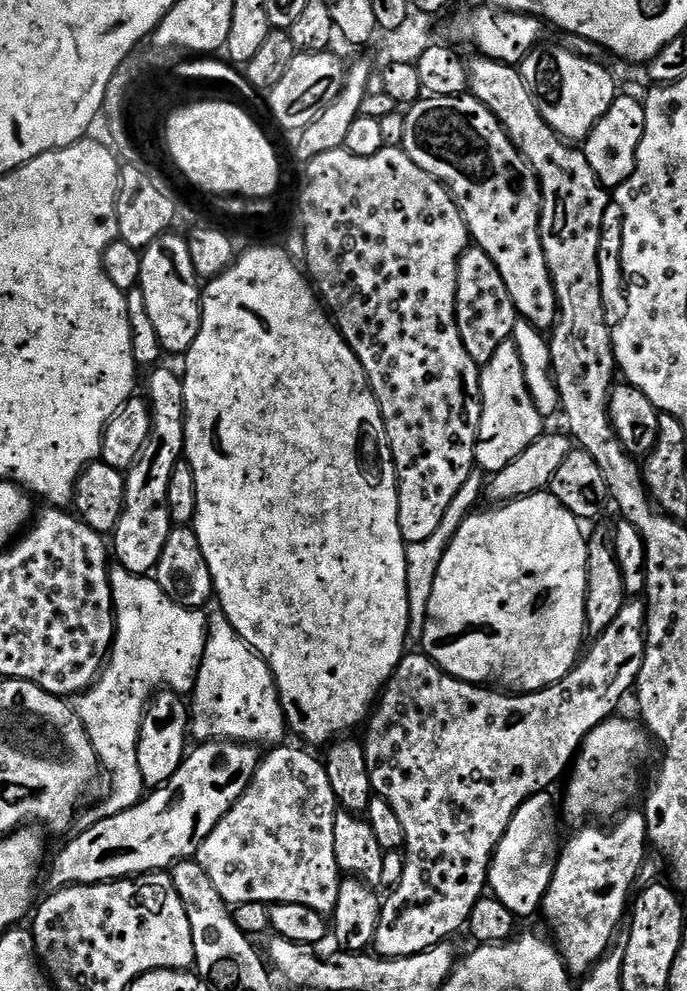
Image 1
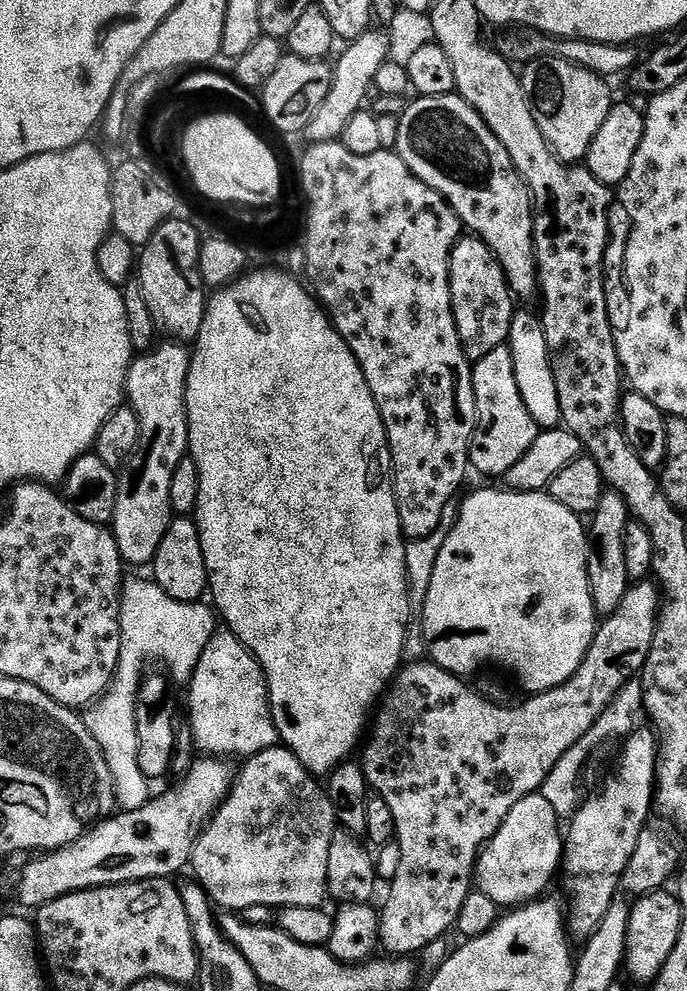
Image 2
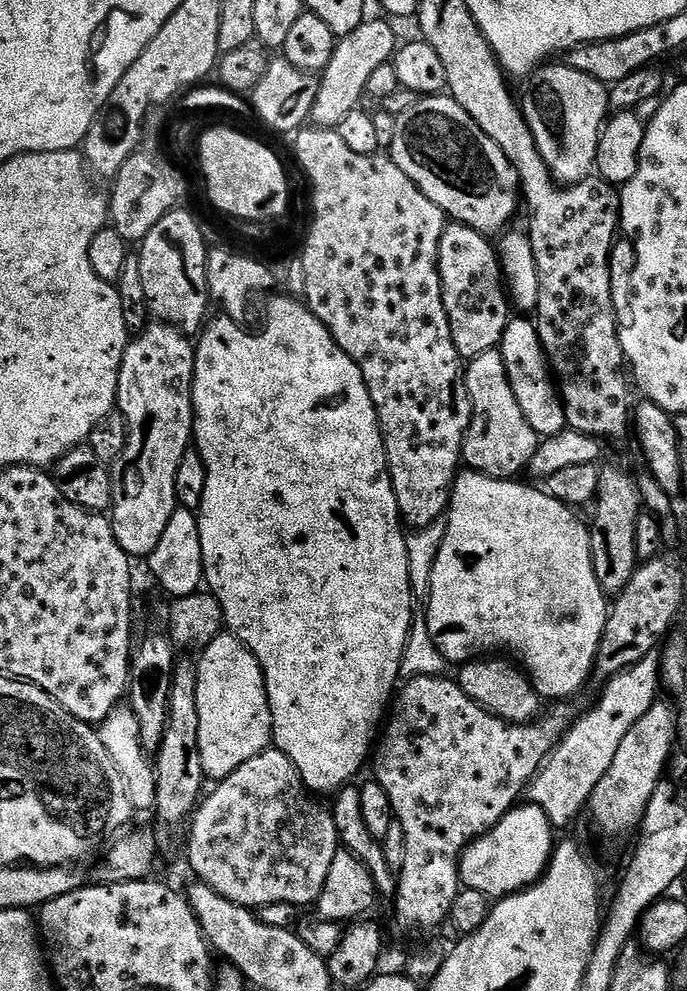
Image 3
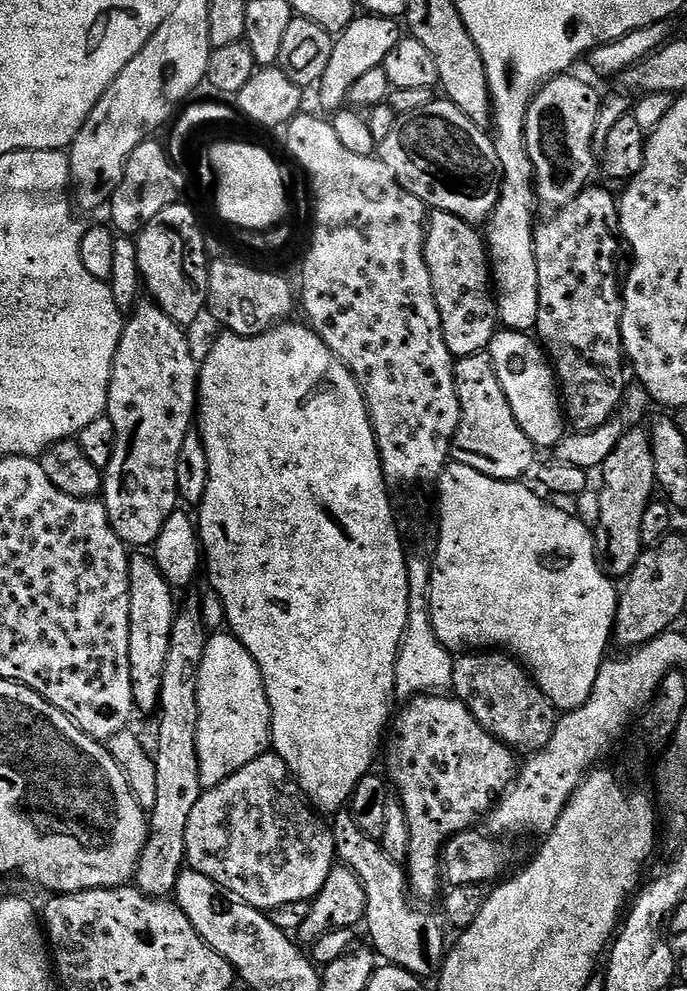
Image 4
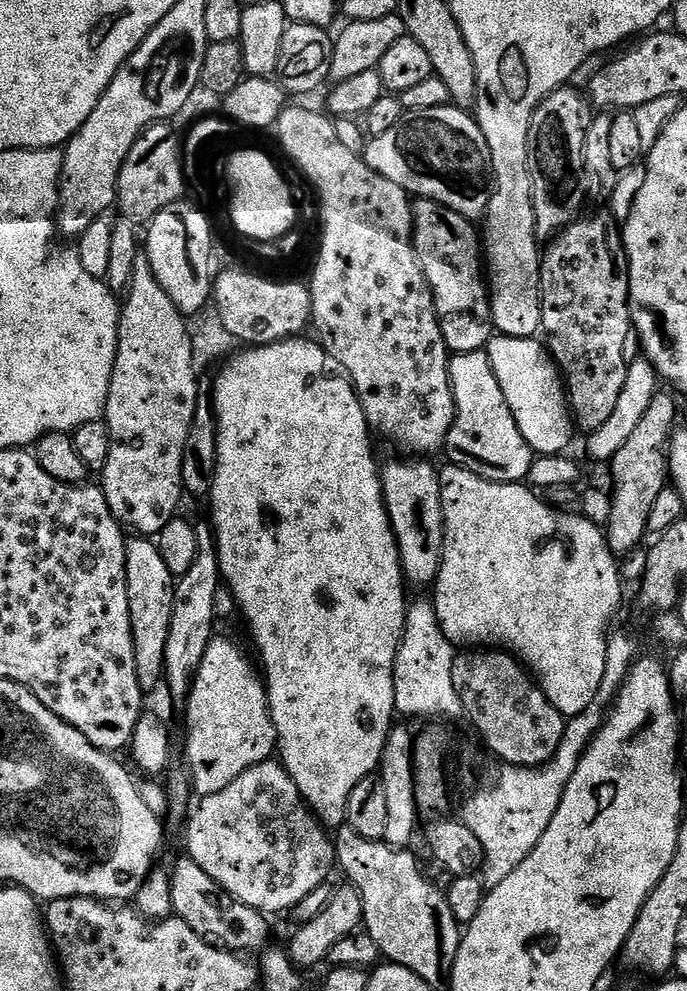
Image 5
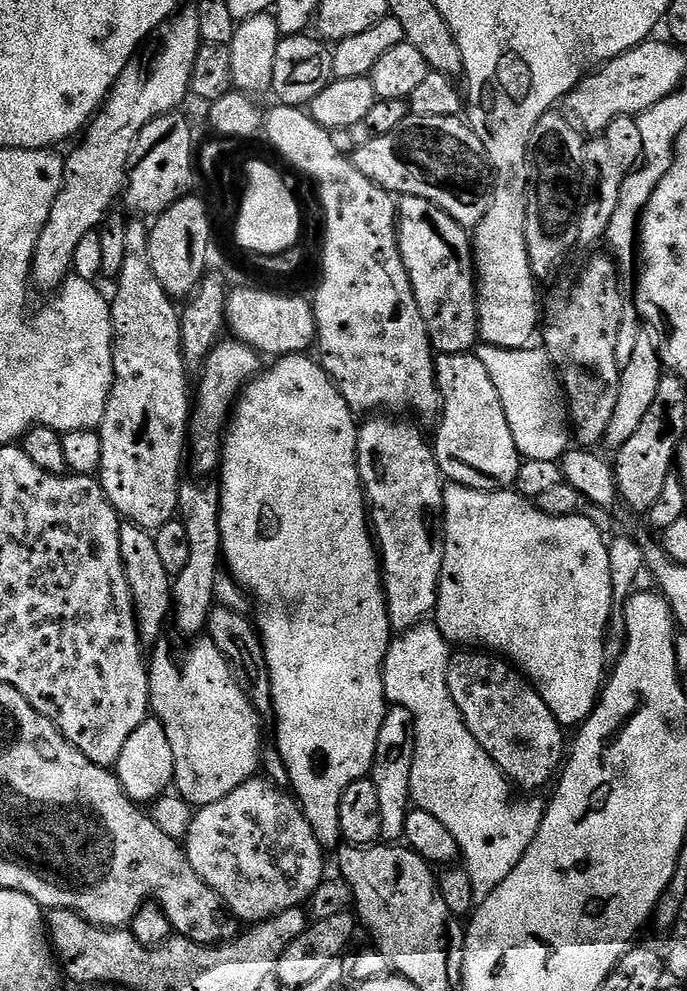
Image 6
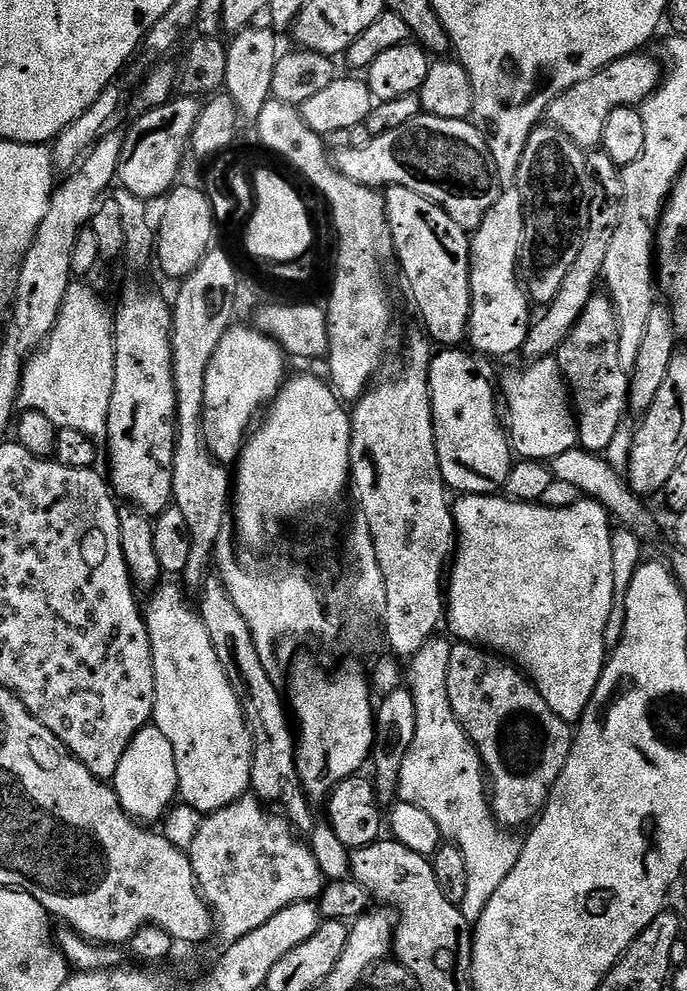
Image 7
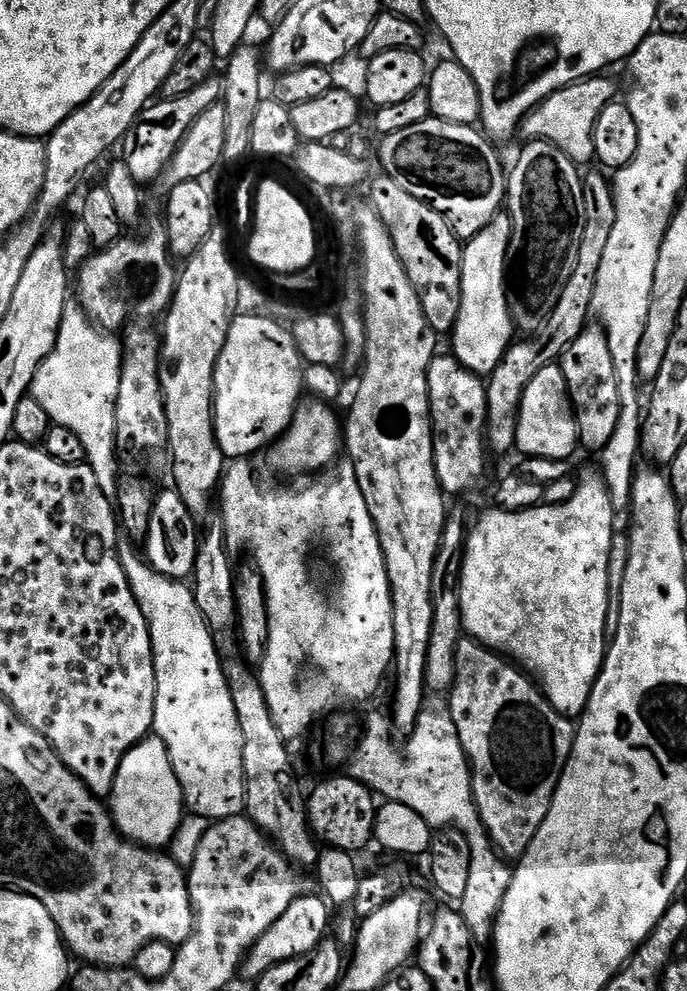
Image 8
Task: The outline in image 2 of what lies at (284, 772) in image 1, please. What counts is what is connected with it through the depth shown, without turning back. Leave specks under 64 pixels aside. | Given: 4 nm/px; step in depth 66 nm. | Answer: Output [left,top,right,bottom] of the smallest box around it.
[190,746,338,914]

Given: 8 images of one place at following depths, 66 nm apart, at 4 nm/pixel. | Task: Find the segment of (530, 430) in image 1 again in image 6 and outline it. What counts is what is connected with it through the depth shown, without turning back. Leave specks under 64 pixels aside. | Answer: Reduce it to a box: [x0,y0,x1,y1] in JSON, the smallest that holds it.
[434,352,522,490]

